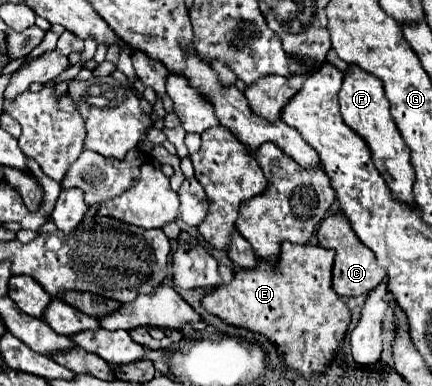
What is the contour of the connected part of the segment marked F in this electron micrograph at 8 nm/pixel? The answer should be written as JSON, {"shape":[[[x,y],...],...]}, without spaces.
{"shape":[[[351,66],[351,72],[345,76],[341,92],[339,92],[339,104],[341,104],[343,122],[365,140],[365,144],[369,146],[373,164],[385,178],[393,196],[407,206],[415,206],[415,198],[413,198],[415,170],[411,166],[411,150],[403,142],[399,130],[389,114],[389,102],[385,98],[383,84],[379,82],[379,78],[371,76],[369,72],[365,72],[357,66]]]}

